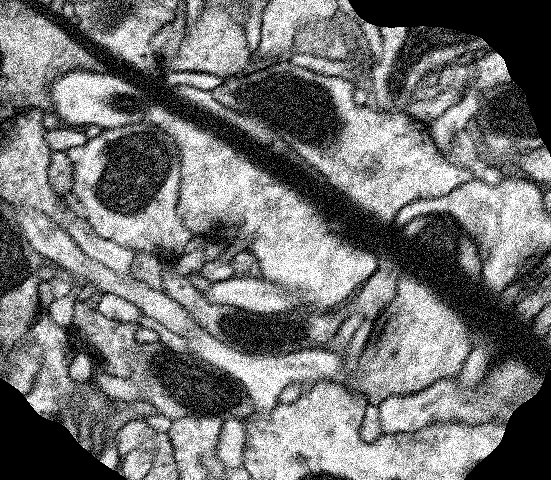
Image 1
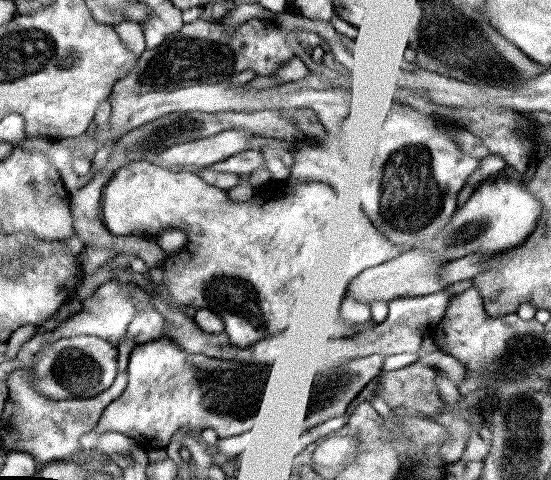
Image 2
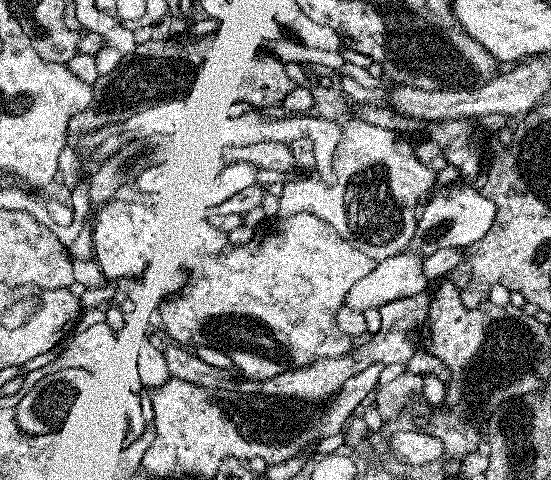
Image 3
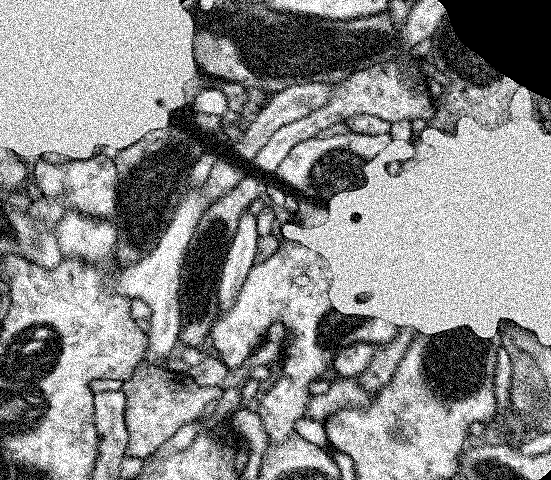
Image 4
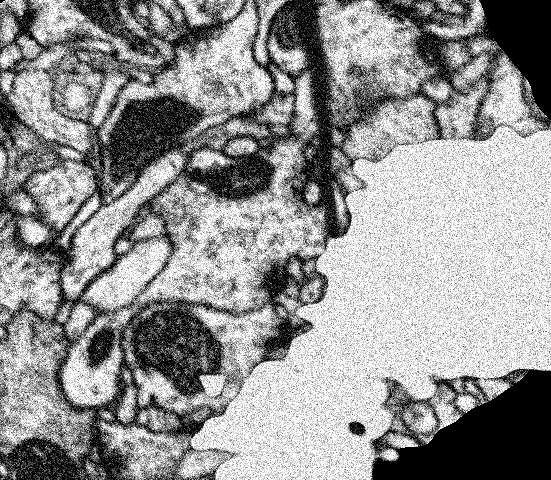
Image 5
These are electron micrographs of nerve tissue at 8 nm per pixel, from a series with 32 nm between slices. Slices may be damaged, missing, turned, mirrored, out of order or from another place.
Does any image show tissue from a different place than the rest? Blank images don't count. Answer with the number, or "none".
none

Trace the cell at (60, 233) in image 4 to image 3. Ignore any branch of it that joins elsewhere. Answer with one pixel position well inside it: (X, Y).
(83, 65)

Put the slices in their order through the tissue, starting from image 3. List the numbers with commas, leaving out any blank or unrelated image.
3, 2, 5, 1, 4

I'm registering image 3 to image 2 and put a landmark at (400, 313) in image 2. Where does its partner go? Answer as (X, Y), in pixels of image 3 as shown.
(391, 319)

